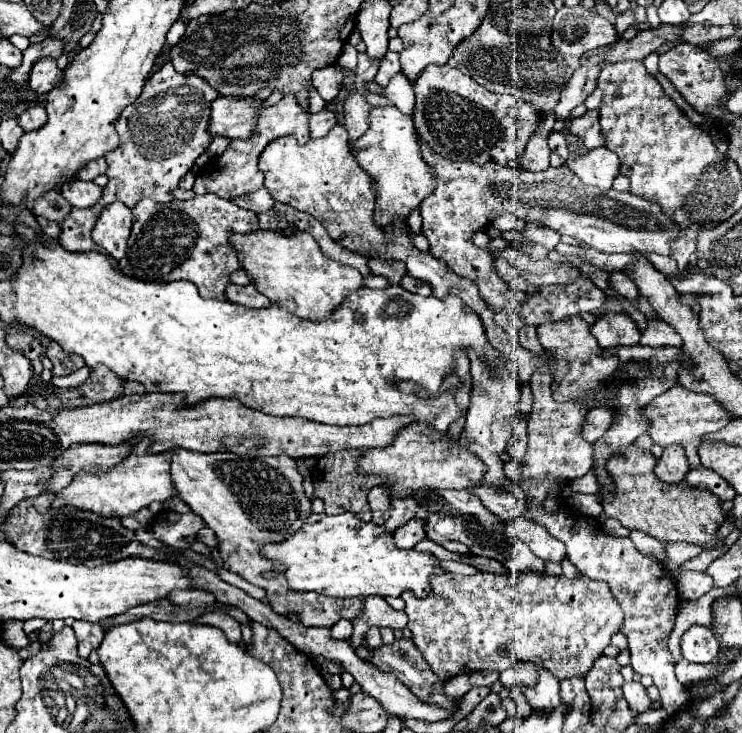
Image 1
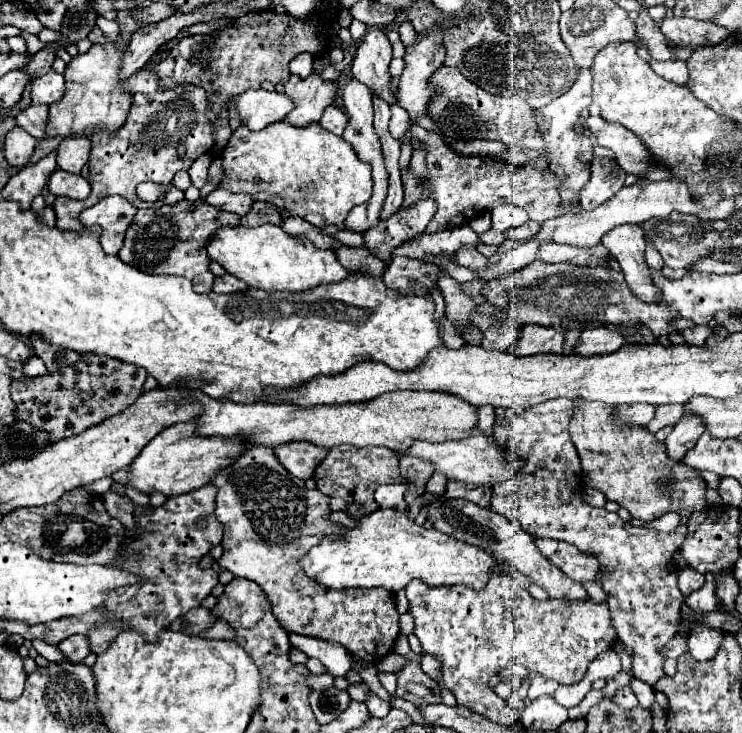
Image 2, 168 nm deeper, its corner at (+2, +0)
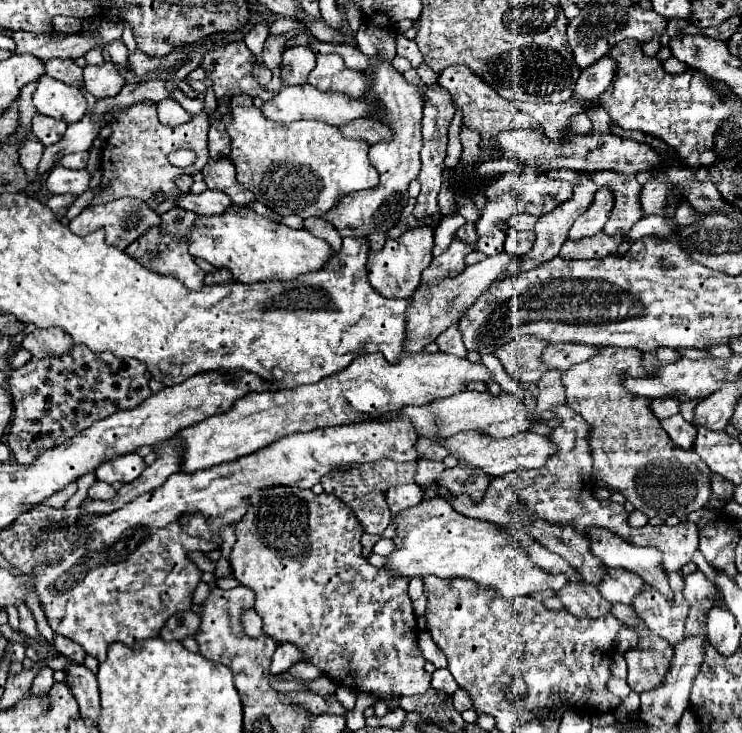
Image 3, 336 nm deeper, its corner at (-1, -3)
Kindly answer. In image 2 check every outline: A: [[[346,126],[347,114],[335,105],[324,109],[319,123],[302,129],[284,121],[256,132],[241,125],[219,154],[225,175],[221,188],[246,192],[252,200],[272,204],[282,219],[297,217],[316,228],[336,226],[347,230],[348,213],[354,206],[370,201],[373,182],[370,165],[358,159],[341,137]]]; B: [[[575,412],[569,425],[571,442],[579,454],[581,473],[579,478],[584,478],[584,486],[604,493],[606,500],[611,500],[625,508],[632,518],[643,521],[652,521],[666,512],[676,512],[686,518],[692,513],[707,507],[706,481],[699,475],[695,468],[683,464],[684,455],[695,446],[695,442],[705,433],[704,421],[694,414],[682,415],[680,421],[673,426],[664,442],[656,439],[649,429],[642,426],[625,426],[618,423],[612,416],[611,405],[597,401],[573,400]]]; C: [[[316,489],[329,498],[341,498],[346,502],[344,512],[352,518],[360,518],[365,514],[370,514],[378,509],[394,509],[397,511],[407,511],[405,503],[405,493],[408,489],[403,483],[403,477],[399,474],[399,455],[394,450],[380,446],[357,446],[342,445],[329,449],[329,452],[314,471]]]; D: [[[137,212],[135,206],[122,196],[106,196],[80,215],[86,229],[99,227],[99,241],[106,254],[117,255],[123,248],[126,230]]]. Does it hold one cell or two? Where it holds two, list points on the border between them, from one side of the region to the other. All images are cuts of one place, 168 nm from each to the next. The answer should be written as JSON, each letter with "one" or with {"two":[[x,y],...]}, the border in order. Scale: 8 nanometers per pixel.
{"A":{"two":[[319,122],[326,129],[340,136]]},"B":{"two":[[663,442],[666,455],[672,460],[681,462]]},"C":{"two":[[402,483],[381,484],[374,491],[373,498],[379,508]]},"D":"one"}

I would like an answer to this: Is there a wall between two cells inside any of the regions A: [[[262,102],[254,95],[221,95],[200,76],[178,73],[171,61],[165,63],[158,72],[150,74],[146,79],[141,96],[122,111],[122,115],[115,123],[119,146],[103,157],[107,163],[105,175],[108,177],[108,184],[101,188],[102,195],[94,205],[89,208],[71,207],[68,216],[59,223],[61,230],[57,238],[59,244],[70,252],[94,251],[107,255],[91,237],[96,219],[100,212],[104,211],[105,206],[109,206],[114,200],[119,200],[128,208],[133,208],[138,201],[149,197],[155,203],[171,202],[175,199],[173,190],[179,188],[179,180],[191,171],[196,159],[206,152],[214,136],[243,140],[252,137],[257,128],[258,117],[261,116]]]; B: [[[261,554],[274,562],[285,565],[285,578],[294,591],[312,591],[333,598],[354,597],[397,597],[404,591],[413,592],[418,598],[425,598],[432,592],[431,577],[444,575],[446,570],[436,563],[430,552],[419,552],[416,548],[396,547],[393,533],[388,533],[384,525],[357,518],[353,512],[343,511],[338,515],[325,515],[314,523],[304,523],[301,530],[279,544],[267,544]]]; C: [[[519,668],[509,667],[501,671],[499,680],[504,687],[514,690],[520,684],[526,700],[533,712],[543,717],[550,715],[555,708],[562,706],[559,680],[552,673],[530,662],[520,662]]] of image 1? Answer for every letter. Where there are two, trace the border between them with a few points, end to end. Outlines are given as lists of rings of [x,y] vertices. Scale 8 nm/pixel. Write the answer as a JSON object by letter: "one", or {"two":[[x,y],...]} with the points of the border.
{"A":{"two":[[221,95],[209,105],[208,131],[213,136]]},"B":"one","C":"one"}

